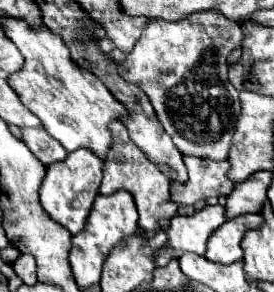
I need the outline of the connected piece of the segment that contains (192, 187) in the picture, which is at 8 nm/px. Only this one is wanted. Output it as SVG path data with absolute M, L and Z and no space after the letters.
M183 156L183 162L187 166L189 178L187 182L171 182L173 190L173 202L181 206L195 206L201 200L217 198L217 196L229 196L235 188L235 182L229 180L227 172L231 168L229 160L209 160L209 158L197 158L197 156Z

